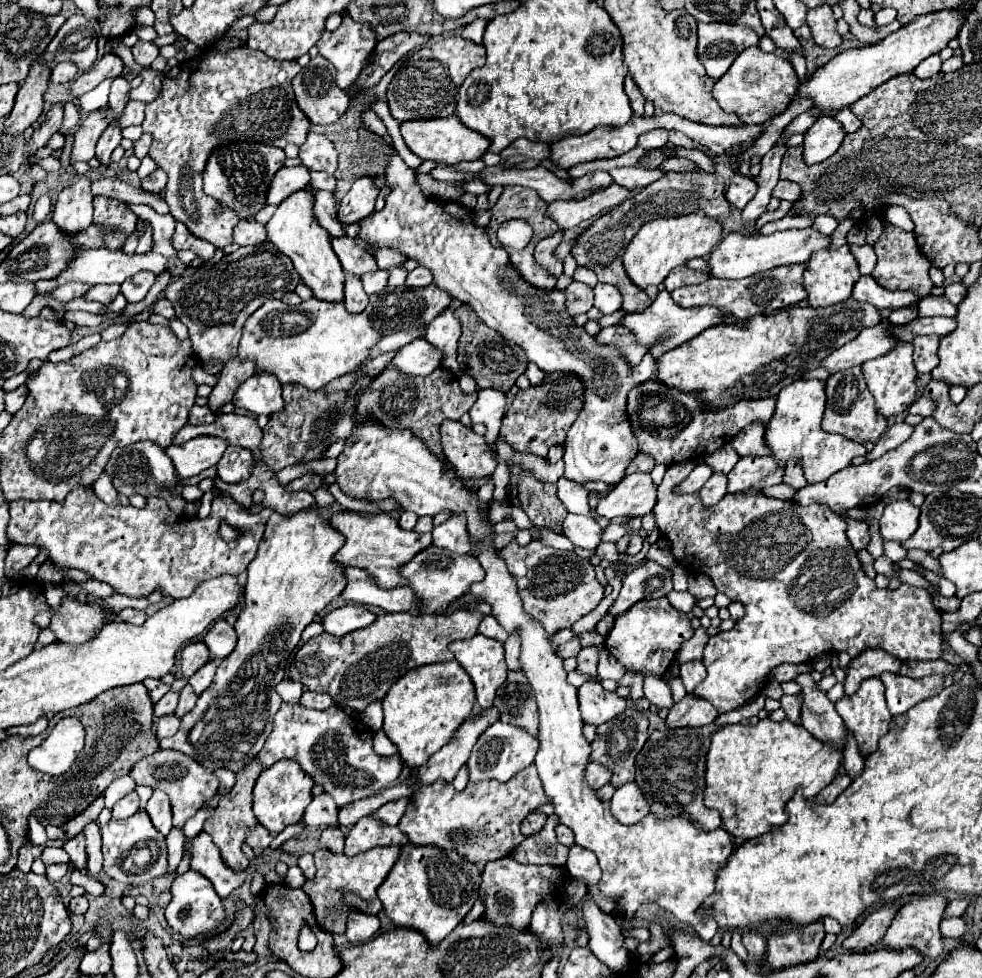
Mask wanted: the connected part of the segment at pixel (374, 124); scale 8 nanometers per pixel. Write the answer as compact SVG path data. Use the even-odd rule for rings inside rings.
M364 112L364 114L362 114L362 120L364 120L364 126L366 126L368 130L372 130L372 132L376 132L376 134L380 134L380 136L388 136L386 126L382 124L382 120L380 120L374 112Z

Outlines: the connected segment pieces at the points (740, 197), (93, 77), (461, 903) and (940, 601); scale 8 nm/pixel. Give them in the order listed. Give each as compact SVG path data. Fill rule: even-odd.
M734 172L734 178L732 178L732 182L730 182L728 190L726 190L726 200L734 208L742 210L746 206L746 202L756 194L756 188L758 186L756 186L754 180L750 180L748 176L744 176L740 172Z
M104 54L88 72L84 72L76 82L72 84L72 96L82 96L88 90L96 88L106 78L116 78L122 74L122 58L116 54Z
M402 846L400 860L378 888L386 916L400 928L412 928L424 934L430 946L440 944L466 916L478 900L480 870L460 858L456 850L446 852L436 846Z
M936 594L936 596L934 596L934 606L936 606L940 612L954 612L954 610L958 610L958 606L960 606L960 598L958 598L958 596L944 598L944 596Z

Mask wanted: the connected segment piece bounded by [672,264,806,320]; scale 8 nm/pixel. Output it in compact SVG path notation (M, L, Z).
M804 264L794 266L778 266L774 270L766 270L762 274L754 274L742 280L726 280L726 278L708 278L698 286L684 286L672 292L672 298L680 306L716 306L738 320L746 320L754 314L772 314L780 308L796 304L806 298L806 290L802 288L802 272Z

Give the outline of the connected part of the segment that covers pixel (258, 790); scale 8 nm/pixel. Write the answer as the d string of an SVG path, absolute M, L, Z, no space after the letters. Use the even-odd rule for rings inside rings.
M282 760L266 768L258 776L254 786L254 814L258 822L264 828L268 828L272 834L280 834L286 826L300 822L306 806L312 800L312 794L310 794L312 786L314 782L310 780L310 776L294 760Z

